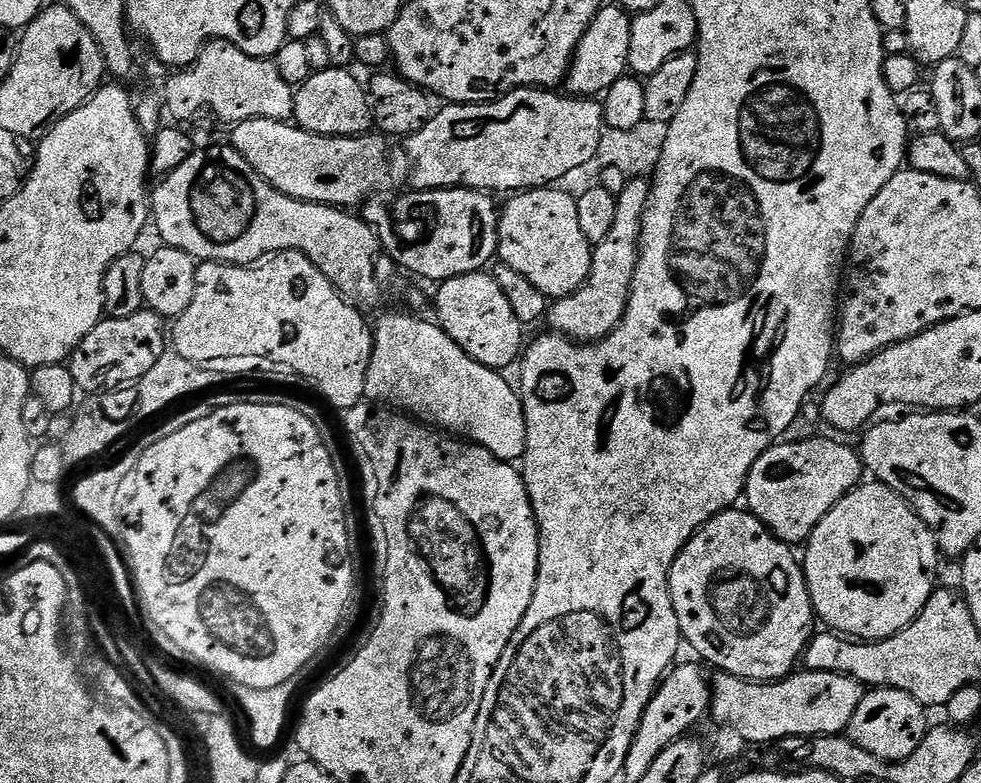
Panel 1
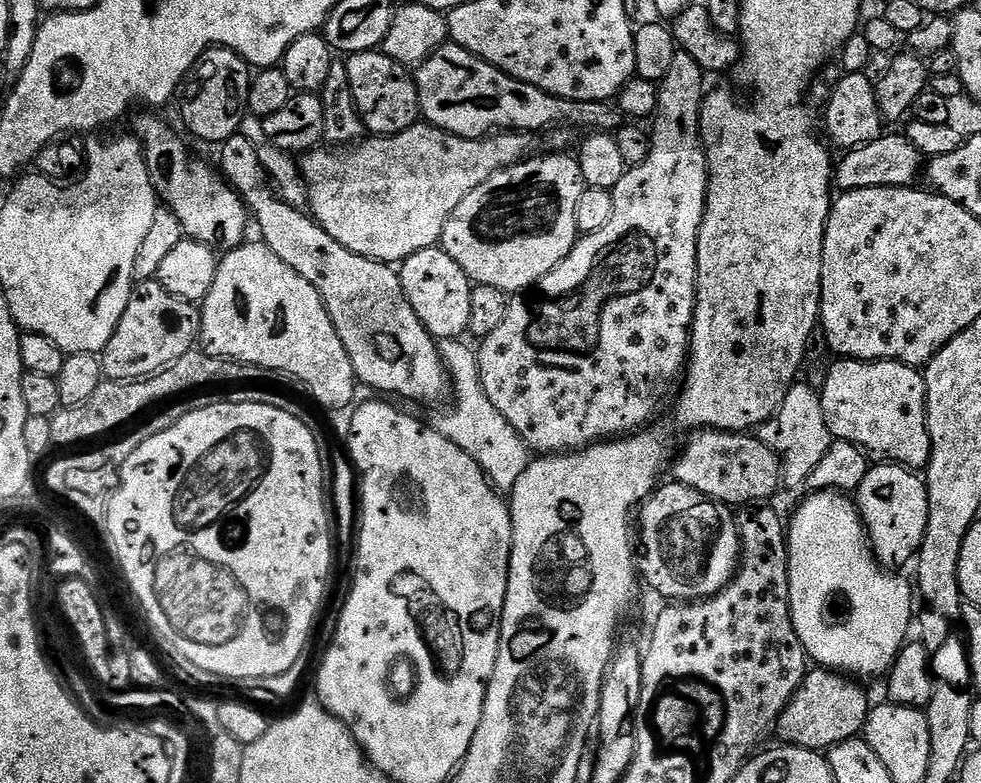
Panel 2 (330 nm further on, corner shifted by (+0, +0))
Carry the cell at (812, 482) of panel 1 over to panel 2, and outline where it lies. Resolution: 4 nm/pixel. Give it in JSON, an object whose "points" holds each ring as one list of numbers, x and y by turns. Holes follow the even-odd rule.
{"points":[[696,430,691,433,688,445,680,452,680,457,675,457,670,472,673,472,675,483,684,484,687,488,693,488,709,496,712,500,718,500,721,504,737,506,752,506,757,502,768,502,776,492,777,486,782,480,781,465,777,455,767,447,755,435,742,432,717,432,715,430]]}

